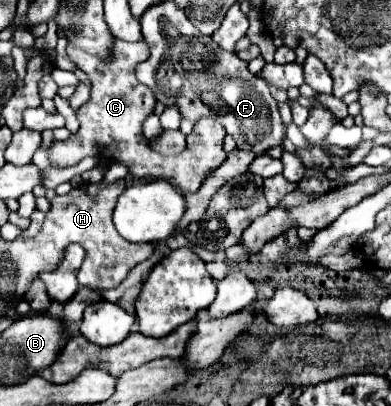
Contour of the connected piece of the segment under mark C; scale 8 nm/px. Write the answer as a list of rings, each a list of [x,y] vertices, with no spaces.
[[[113,39],[109,57],[97,57],[81,51],[73,43],[67,43],[67,57],[89,77],[91,99],[77,109],[77,119],[81,123],[79,131],[67,141],[53,143],[49,159],[55,167],[69,167],[79,163],[83,157],[97,157],[109,163],[123,163],[133,179],[165,179],[173,183],[183,195],[187,195],[201,187],[207,171],[219,167],[225,161],[225,127],[215,117],[205,115],[195,123],[193,131],[187,135],[187,147],[179,155],[161,155],[145,139],[141,125],[153,113],[155,95],[147,85],[137,81],[135,65],[149,57],[147,43]]]

